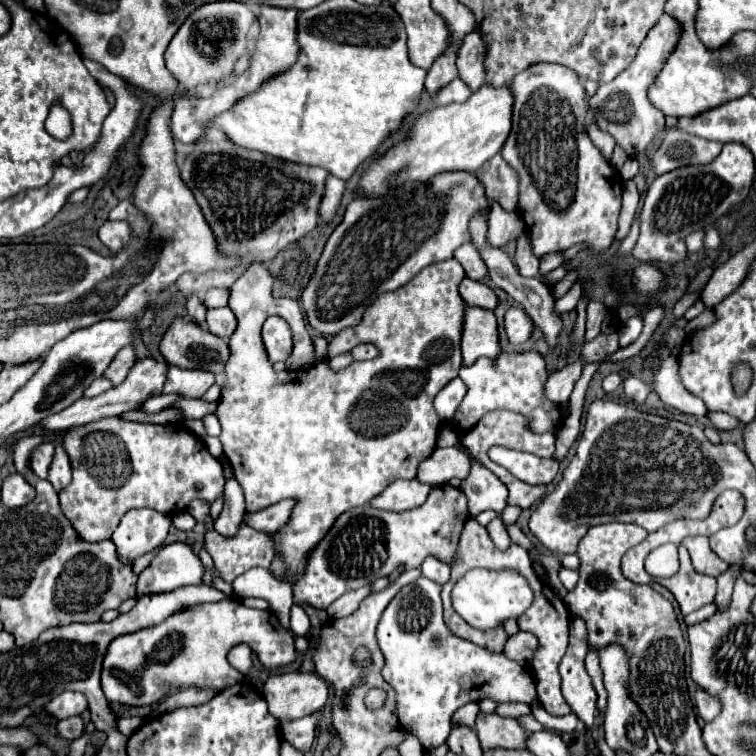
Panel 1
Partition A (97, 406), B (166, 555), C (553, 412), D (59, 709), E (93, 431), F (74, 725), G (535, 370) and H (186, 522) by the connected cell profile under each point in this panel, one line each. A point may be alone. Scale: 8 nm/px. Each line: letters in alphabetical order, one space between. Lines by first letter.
A
B
C G
D
E
F
H

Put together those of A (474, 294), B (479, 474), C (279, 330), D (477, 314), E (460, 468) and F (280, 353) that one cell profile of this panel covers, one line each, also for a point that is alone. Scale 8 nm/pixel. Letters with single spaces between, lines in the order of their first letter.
A
B
C F
D
E

